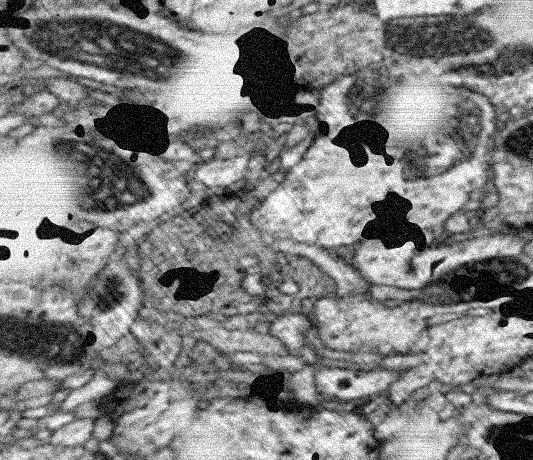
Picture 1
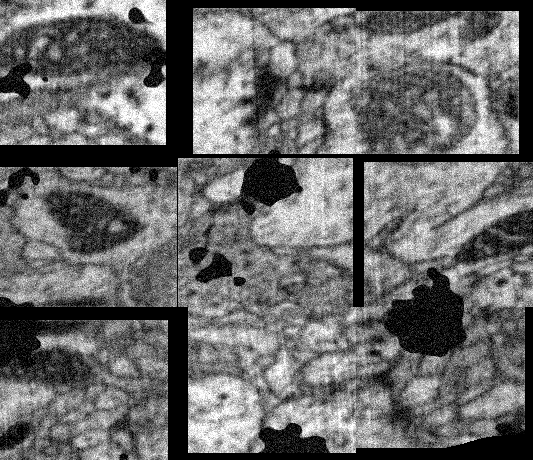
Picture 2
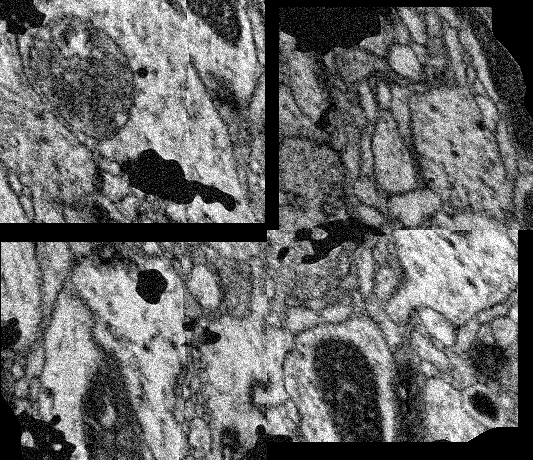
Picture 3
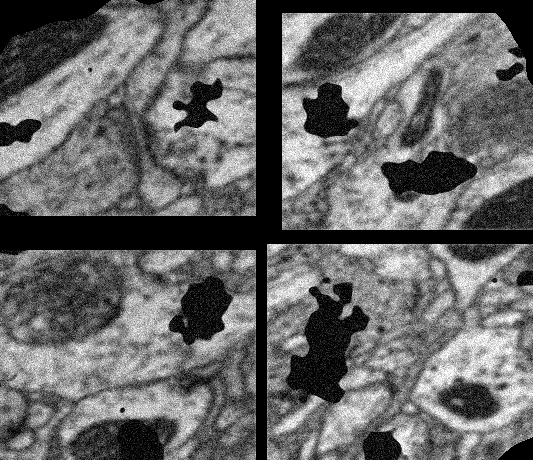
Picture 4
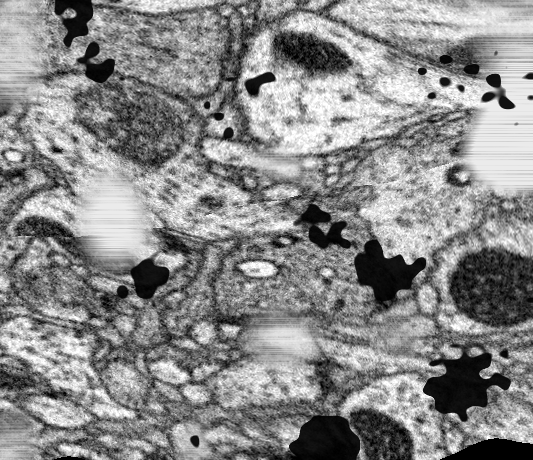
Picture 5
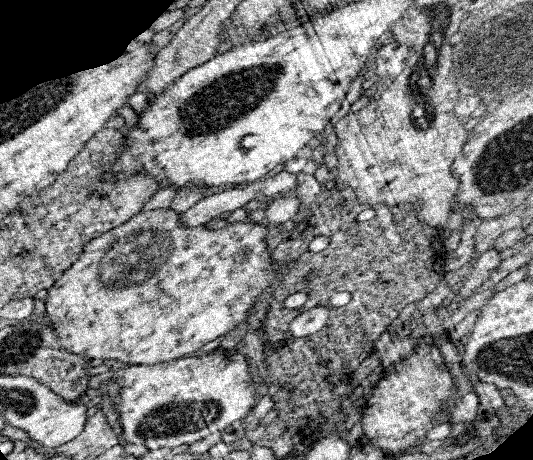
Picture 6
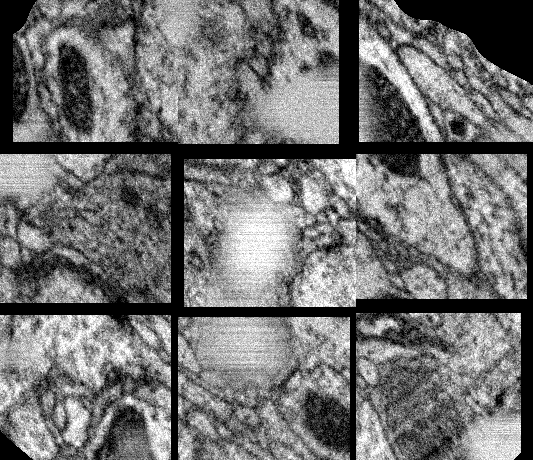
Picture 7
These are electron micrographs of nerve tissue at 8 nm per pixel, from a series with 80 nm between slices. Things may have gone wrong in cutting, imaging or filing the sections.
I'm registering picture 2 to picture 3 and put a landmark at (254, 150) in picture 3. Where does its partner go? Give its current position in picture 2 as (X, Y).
(339, 261)

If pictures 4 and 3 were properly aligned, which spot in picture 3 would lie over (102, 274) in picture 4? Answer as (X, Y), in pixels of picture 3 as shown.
(99, 125)

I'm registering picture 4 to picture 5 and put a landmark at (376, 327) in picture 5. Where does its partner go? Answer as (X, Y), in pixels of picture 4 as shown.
(418, 323)

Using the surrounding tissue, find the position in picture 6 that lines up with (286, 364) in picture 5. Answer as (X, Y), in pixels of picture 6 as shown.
(400, 373)

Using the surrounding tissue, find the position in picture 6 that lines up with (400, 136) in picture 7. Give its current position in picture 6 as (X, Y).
(244, 89)

